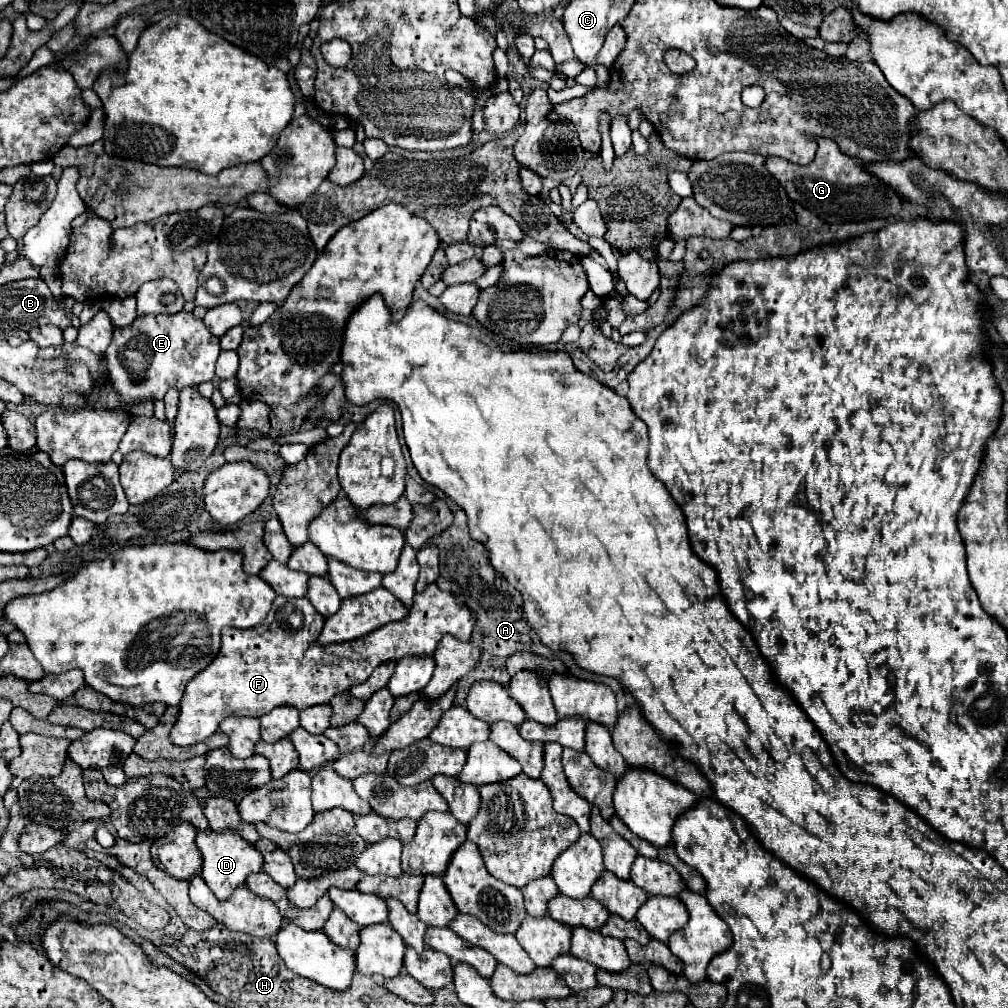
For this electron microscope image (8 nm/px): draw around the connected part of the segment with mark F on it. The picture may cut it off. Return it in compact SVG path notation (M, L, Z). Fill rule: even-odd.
M429 583L423 593L415 593L413 607L407 617L395 623L387 623L379 631L373 631L371 635L365 635L363 639L355 639L353 643L347 641L347 643L331 645L331 647L319 645L319 631L323 629L323 623L325 619L315 611L315 607L311 605L307 597L297 597L297 599L277 597L263 625L253 627L253 629L243 629L243 631L239 631L237 627L235 629L225 627L221 651L211 663L211 667L203 669L203 673L199 673L195 679L191 679L191 683L187 683L185 695L179 703L181 707L179 719L171 729L171 741L175 745L199 743L207 739L209 735L213 735L219 729L219 723L231 715L263 717L265 713L269 713L271 709L279 705L293 705L301 711L311 705L329 703L333 695L343 693L351 689L353 685L367 681L373 669L389 659L401 659L407 655L433 655L439 639L445 633L451 633L461 641L469 641L475 617L465 605L461 605L455 599L455 595L451 595L451 591L441 591L437 583Z

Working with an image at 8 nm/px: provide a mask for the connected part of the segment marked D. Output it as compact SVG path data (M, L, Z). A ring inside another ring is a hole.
M207 831L207 835L197 835L197 847L203 853L201 877L219 899L227 899L235 887L245 883L249 873L257 873L263 867L263 857L255 849L255 845L243 843L239 835L233 835L233 831Z

